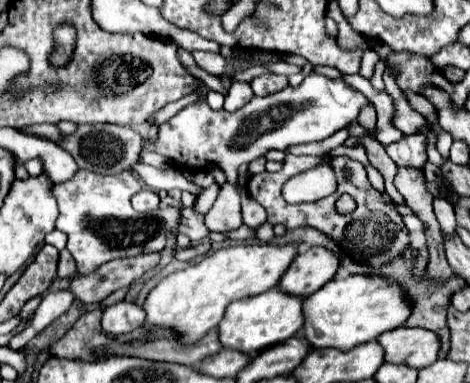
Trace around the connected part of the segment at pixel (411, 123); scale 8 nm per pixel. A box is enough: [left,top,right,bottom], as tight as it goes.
[384,69,428,135]

